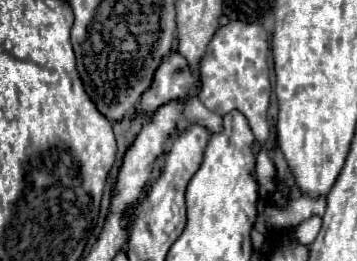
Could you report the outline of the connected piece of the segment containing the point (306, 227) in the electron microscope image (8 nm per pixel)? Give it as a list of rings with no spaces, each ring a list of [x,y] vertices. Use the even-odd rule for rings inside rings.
[[[313,215],[313,217],[309,217],[307,221],[303,221],[303,223],[299,225],[299,229],[297,229],[297,239],[299,239],[301,243],[305,243],[305,245],[311,245],[311,243],[315,241],[319,229],[321,229],[321,217]]]

